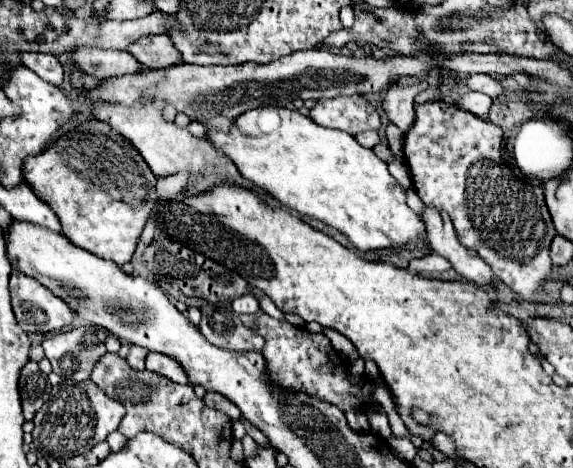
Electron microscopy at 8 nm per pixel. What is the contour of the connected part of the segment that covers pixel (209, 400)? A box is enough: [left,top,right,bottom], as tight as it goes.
[204,392,242,420]

